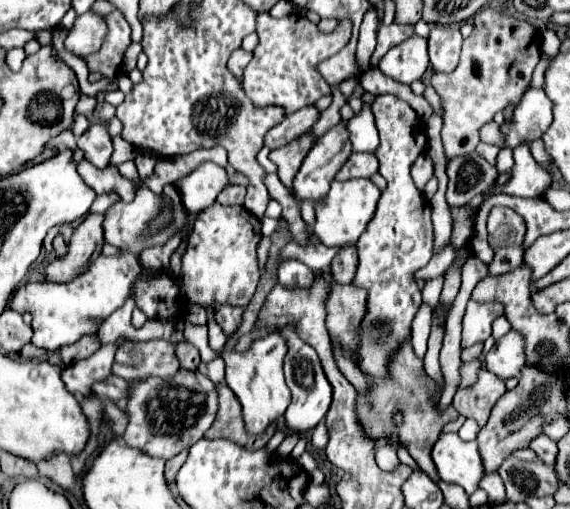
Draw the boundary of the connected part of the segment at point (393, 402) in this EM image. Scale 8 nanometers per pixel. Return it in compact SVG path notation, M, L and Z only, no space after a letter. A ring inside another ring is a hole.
M409 341L405 345L401 345L401 349L393 355L391 365L389 365L389 373L391 373L391 379L377 379L377 377L367 375L373 389L371 389L371 395L357 397L359 419L361 419L365 431L371 437L375 437L375 439L391 437L391 439L395 439L399 443L405 443L411 457L419 463L419 467L433 481L439 481L437 469L435 469L433 459L431 459L431 449L433 449L443 425L457 419L459 413L453 407L447 407L443 413L437 409L437 397L433 397L433 395L437 395L437 385L423 371L423 363L413 353L413 347L411 347ZM395 409L403 409L403 425L399 425L399 427L393 425Z

